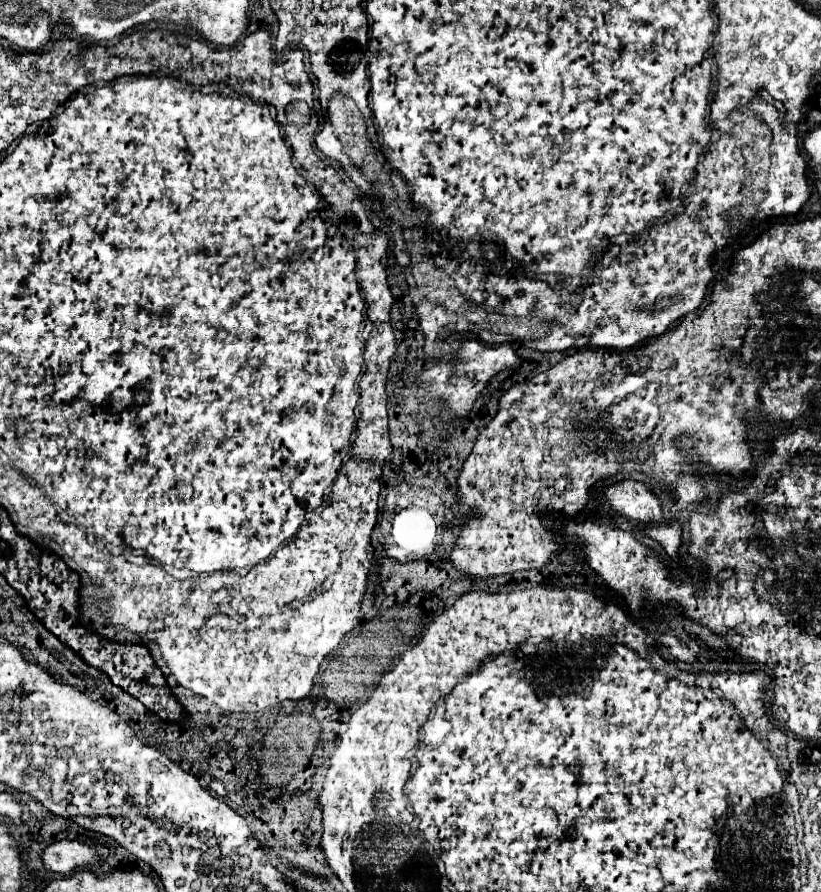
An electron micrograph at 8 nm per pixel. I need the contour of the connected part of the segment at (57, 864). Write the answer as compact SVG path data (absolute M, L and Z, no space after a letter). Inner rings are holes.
M68 839L48 845L42 851L40 859L48 871L54 871L60 875L68 875L76 867L96 863L96 855L92 853L92 849L88 845L78 843L78 841L68 841Z

